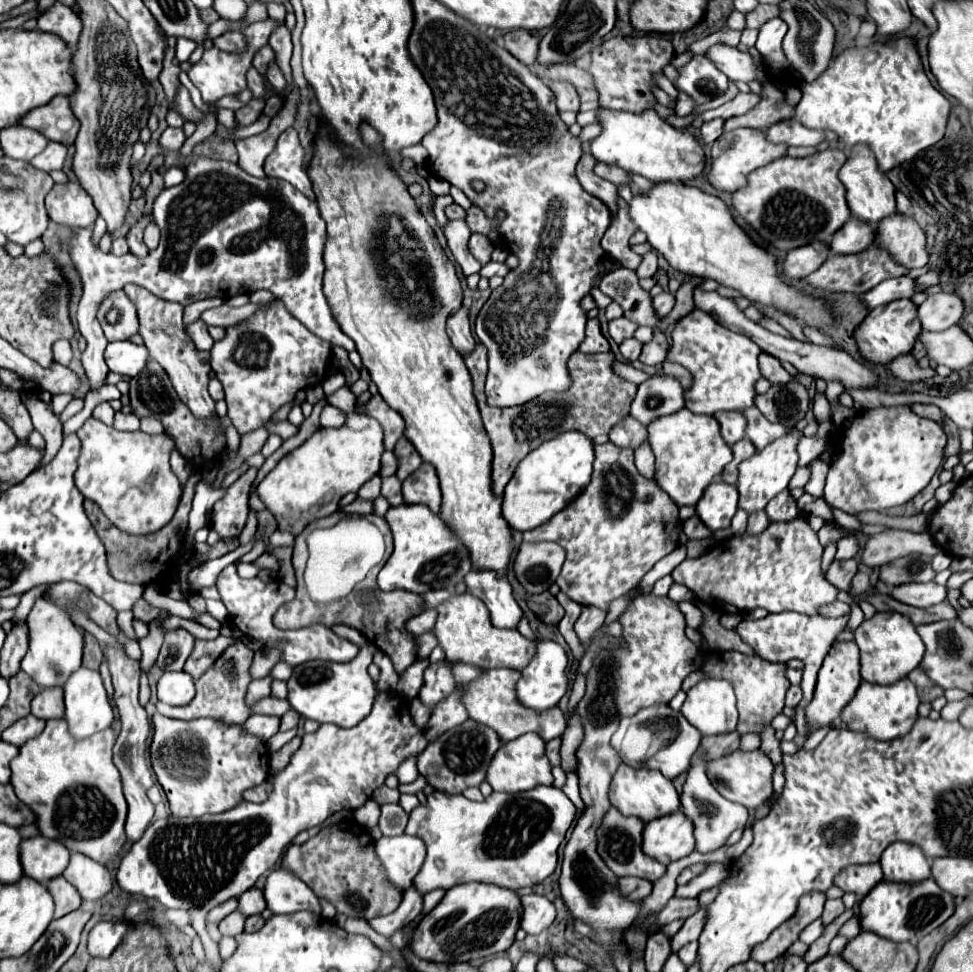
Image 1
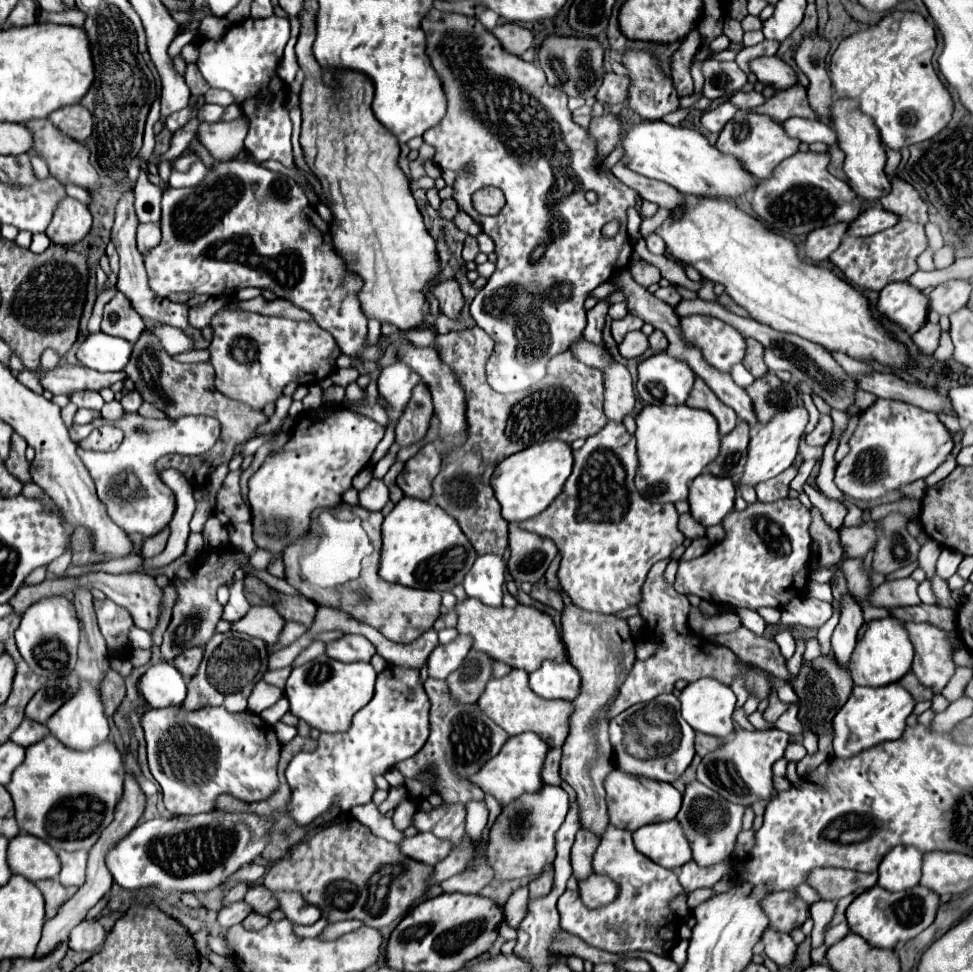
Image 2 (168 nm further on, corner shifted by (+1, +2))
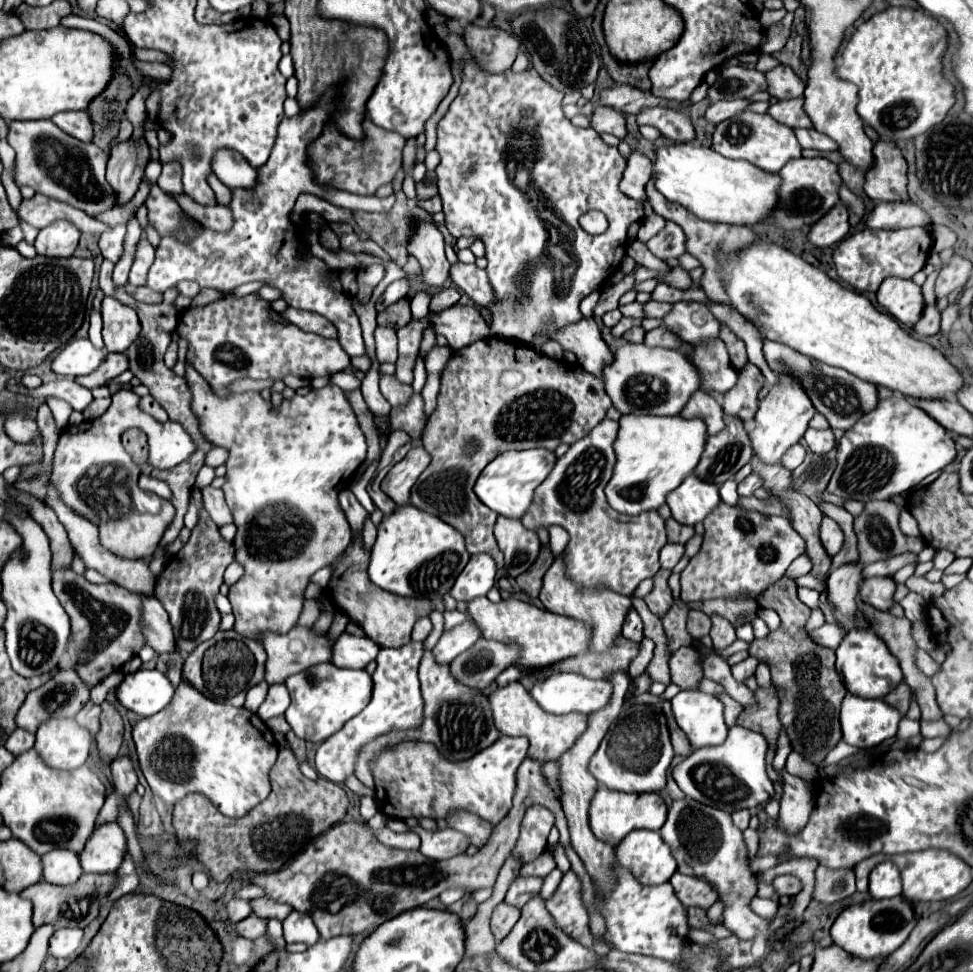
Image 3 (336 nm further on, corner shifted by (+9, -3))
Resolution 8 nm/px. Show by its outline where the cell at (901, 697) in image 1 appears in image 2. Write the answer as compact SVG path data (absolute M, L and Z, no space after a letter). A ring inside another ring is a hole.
M898 682L886 686L854 686L848 702L832 720L834 730L834 756L850 758L866 748L886 740L898 740L906 728L906 718L914 710L914 698Z

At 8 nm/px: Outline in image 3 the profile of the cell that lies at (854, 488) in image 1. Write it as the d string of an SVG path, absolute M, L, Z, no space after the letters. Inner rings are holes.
M902 395L882 399L872 413L866 413L850 427L838 443L838 467L830 479L828 491L842 499L870 501L890 499L910 491L928 475L942 471L956 459L954 439L924 409Z

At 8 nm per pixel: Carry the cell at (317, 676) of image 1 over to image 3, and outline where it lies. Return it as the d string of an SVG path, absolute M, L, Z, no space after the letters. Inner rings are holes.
M322 663L302 671L300 675L288 677L286 687L290 693L290 707L286 709L284 717L292 731L300 739L322 743L368 705L372 693L372 677L362 669L340 669L332 663Z

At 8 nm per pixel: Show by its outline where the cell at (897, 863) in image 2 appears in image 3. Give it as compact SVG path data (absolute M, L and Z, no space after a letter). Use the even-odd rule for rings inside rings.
M884 861L872 869L868 893L872 895L872 899L890 899L902 893L900 871L892 861Z

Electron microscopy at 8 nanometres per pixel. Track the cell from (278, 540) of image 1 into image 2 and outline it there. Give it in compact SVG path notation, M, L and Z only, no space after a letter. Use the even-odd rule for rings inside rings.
M258 548L252 556L250 556L250 564L254 566L254 568L258 568L258 570L264 570L268 564L270 564L270 560L272 560L272 552L268 552L268 550L262 550L262 548Z

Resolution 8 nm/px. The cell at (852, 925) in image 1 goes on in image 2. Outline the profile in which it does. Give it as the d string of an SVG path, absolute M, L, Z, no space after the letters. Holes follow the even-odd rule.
M842 922L842 924L836 924L836 926L828 928L824 944L826 944L826 946L832 946L832 944L840 942L840 940L842 940L842 938L844 938L848 932L850 932L850 928L848 928L848 924L846 924L846 922Z

